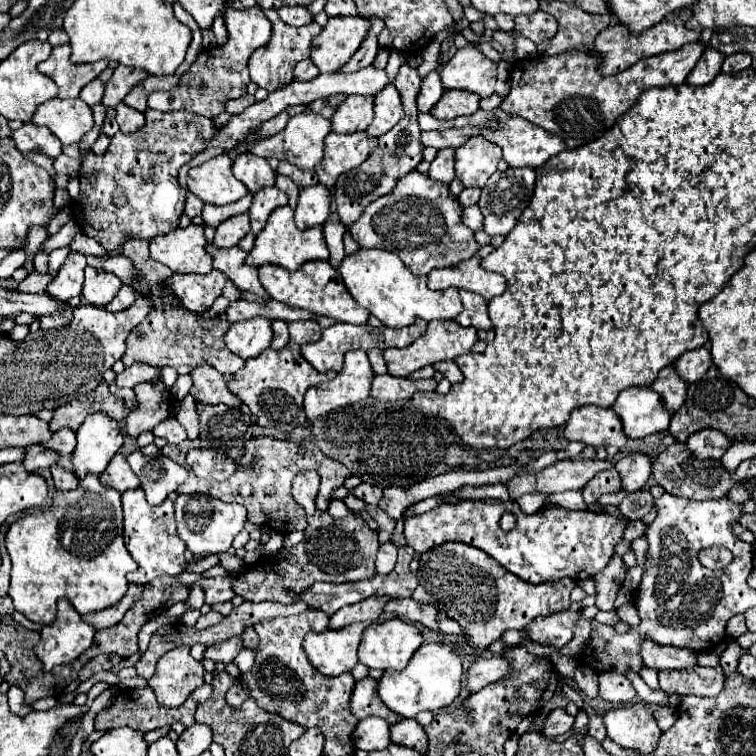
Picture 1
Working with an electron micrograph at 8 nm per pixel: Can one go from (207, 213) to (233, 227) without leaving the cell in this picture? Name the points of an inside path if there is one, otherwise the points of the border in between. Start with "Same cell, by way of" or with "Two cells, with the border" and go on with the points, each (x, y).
Two cells, with the border (216, 228), (220, 224), (222, 224), (222, 222), (228, 220), (228, 218), (237, 216), (238, 214), (243, 214), (244, 212), (248, 213)

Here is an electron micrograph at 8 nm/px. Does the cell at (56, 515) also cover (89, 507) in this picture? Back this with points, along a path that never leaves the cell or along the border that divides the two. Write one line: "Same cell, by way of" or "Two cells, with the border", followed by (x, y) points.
Same cell, by way of (73, 514)

